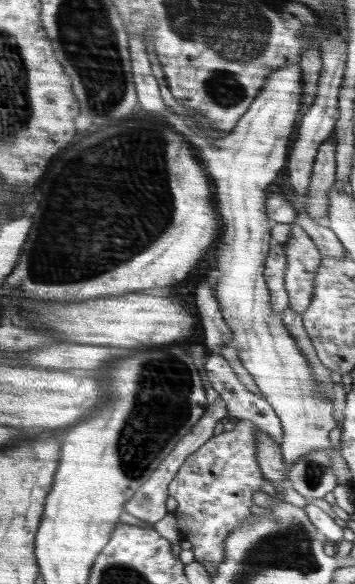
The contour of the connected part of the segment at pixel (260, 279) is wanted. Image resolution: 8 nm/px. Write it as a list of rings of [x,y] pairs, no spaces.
[[[291,63],[280,68],[266,81],[265,87],[255,97],[249,111],[239,120],[233,131],[215,139],[214,143],[196,139],[196,143],[201,147],[207,147],[207,149],[199,149],[199,155],[203,151],[201,155],[203,164],[211,173],[211,180],[215,182],[215,197],[219,197],[217,209],[222,216],[222,235],[215,245],[217,269],[220,271],[216,297],[223,319],[233,332],[231,347],[237,349],[243,367],[253,376],[257,387],[279,417],[283,428],[283,442],[280,446],[287,469],[294,467],[299,459],[303,459],[302,457],[309,453],[329,447],[327,433],[335,427],[335,421],[331,417],[333,407],[327,399],[323,399],[329,397],[329,394],[325,394],[318,387],[319,383],[314,381],[314,370],[311,369],[310,359],[303,353],[286,323],[271,306],[271,293],[265,278],[266,259],[274,243],[270,231],[275,224],[269,214],[265,213],[265,199],[267,199],[265,187],[275,181],[277,173],[285,165],[289,135],[294,133],[293,121],[295,115],[300,115],[302,101],[304,101],[302,75],[302,66],[299,63]]]

